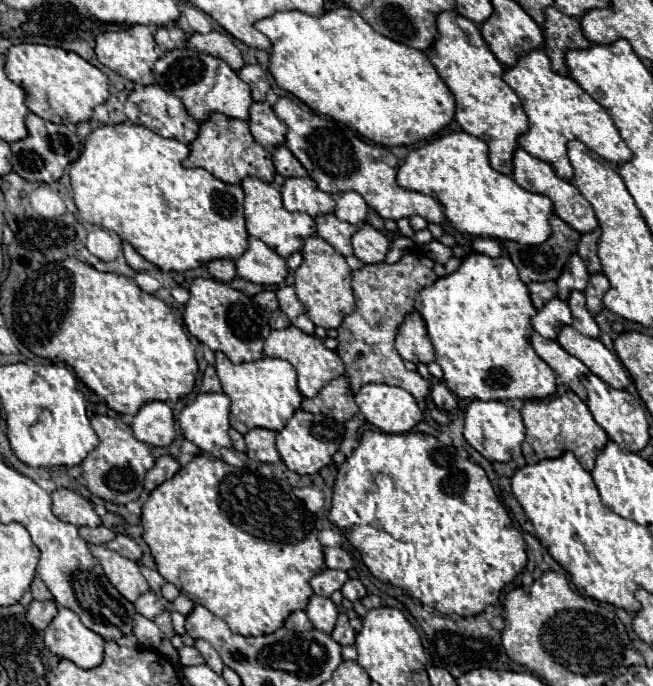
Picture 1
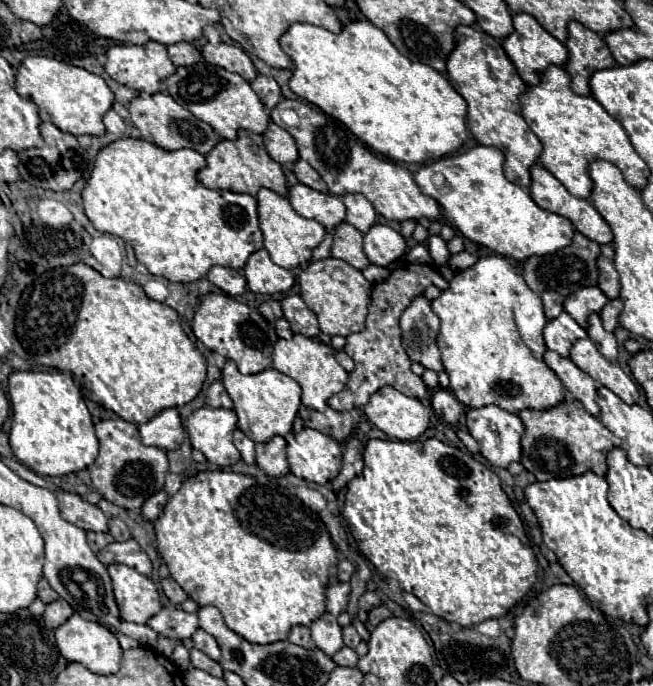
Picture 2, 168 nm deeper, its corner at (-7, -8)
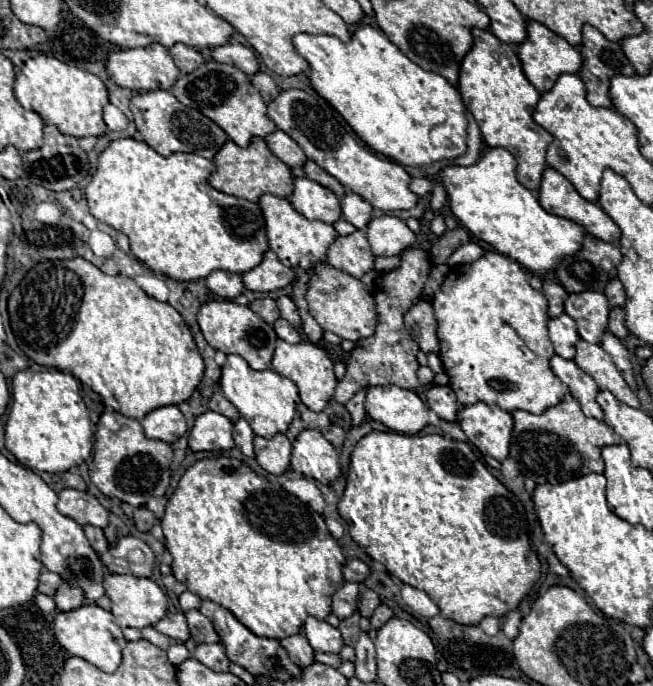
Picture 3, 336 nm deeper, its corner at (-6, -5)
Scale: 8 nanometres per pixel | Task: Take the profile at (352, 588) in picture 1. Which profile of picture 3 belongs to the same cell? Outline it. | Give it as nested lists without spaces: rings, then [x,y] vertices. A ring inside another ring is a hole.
[[[364,589],[360,595],[360,615],[362,617],[372,617],[374,609],[380,605],[378,595],[372,589]]]

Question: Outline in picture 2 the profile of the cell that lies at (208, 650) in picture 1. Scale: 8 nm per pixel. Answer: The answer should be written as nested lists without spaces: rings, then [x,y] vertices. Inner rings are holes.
[[[201,628],[191,636],[191,640],[195,642],[195,648],[197,650],[201,650],[201,652],[205,652],[209,658],[213,658],[215,662],[219,662],[221,660],[221,652],[219,652],[219,646],[217,646],[217,642],[215,642],[215,638],[211,636],[211,634],[207,634],[207,632],[203,632]]]

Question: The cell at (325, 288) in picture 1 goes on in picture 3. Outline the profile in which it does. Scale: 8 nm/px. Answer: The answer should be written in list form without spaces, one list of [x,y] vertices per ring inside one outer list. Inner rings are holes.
[[[316,263],[312,271],[314,273],[310,279],[310,289],[306,293],[306,301],[308,301],[310,315],[316,319],[316,323],[324,331],[332,331],[342,339],[360,341],[360,339],[370,337],[376,329],[378,319],[376,319],[374,297],[366,289],[366,285],[360,279],[350,277],[328,263]]]

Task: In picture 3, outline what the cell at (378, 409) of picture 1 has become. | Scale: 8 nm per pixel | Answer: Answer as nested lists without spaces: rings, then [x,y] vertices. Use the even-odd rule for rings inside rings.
[[[396,385],[370,387],[366,395],[366,413],[388,429],[404,435],[416,435],[428,425],[428,407],[408,389]]]

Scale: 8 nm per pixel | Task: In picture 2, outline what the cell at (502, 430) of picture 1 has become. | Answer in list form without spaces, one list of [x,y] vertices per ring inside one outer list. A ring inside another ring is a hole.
[[[483,406],[473,408],[467,412],[467,430],[477,440],[479,452],[491,466],[507,468],[511,462],[521,460],[521,438],[525,434],[525,426],[519,418],[519,414],[511,414],[501,410],[499,406]]]

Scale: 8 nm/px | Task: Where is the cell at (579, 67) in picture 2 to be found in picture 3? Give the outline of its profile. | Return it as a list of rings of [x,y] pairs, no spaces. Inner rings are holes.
[[[584,25],[582,37],[584,39],[580,45],[580,53],[584,57],[584,65],[578,75],[586,85],[588,101],[594,107],[610,109],[612,107],[610,77],[636,75],[636,71],[626,57],[624,57],[624,65],[622,65],[622,43],[608,41],[592,25]]]

